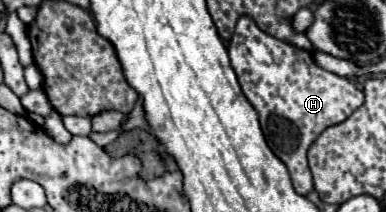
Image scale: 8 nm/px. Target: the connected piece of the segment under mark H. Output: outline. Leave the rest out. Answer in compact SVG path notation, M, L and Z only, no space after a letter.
M249 16L237 20L237 28L229 42L229 58L245 98L259 114L267 144L287 166L295 190L305 196L313 190L307 148L325 128L343 122L355 108L359 108L365 98L363 92L355 82L317 66L313 52L299 50L293 44L259 30Z

